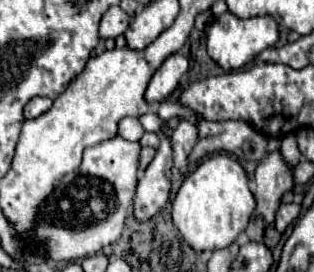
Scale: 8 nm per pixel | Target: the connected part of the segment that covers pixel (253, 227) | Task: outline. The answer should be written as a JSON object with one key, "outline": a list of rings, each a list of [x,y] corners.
{"outline":[[[279,151],[267,155],[255,169],[255,201],[257,209],[247,225],[247,235],[251,241],[261,241],[267,225],[275,221],[275,213],[281,203],[281,195],[293,187],[291,169],[281,159]]]}

